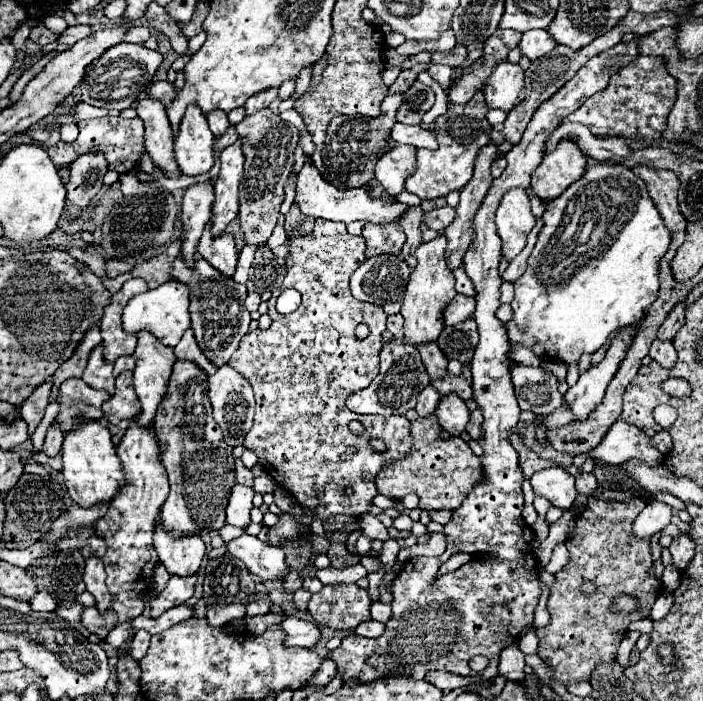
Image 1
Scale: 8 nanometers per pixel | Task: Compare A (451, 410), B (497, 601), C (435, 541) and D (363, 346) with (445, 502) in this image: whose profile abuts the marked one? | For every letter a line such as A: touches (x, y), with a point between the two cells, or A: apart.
A: touches (438, 420)
B: touches (472, 486)
C: apart
D: touches (393, 459)

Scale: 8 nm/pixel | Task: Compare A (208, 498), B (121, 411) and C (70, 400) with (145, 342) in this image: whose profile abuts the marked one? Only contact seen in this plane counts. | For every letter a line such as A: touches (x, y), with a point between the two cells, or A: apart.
A: touches (165, 393)
B: touches (136, 394)
C: apart

